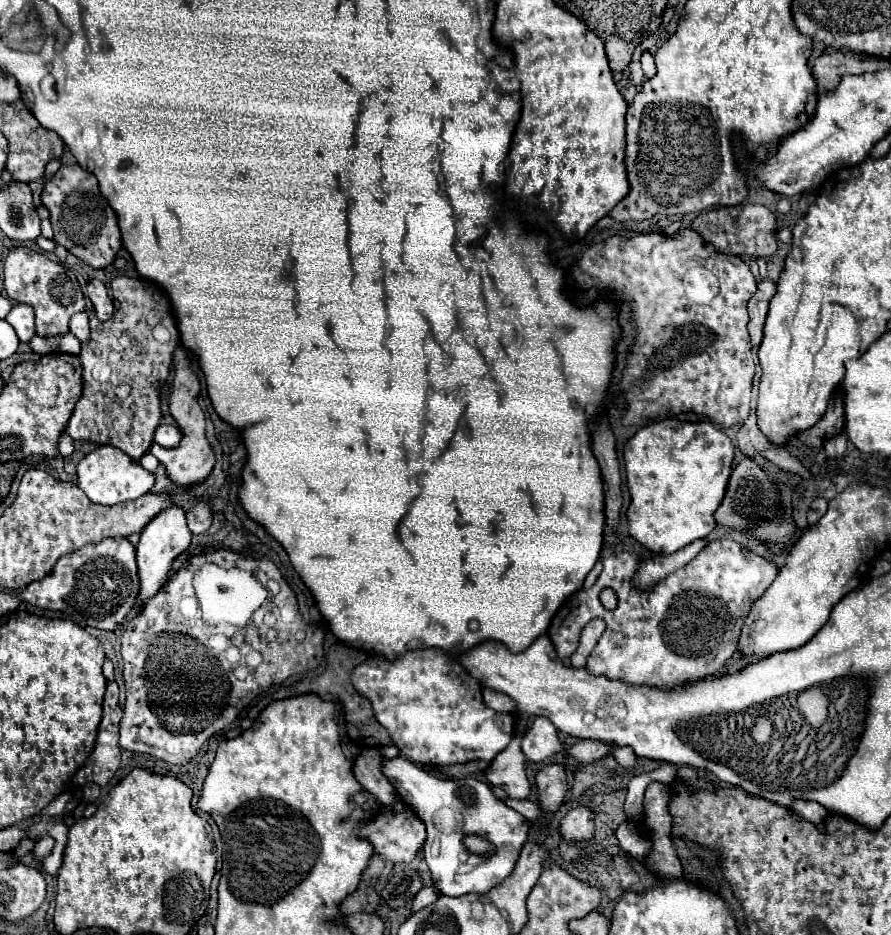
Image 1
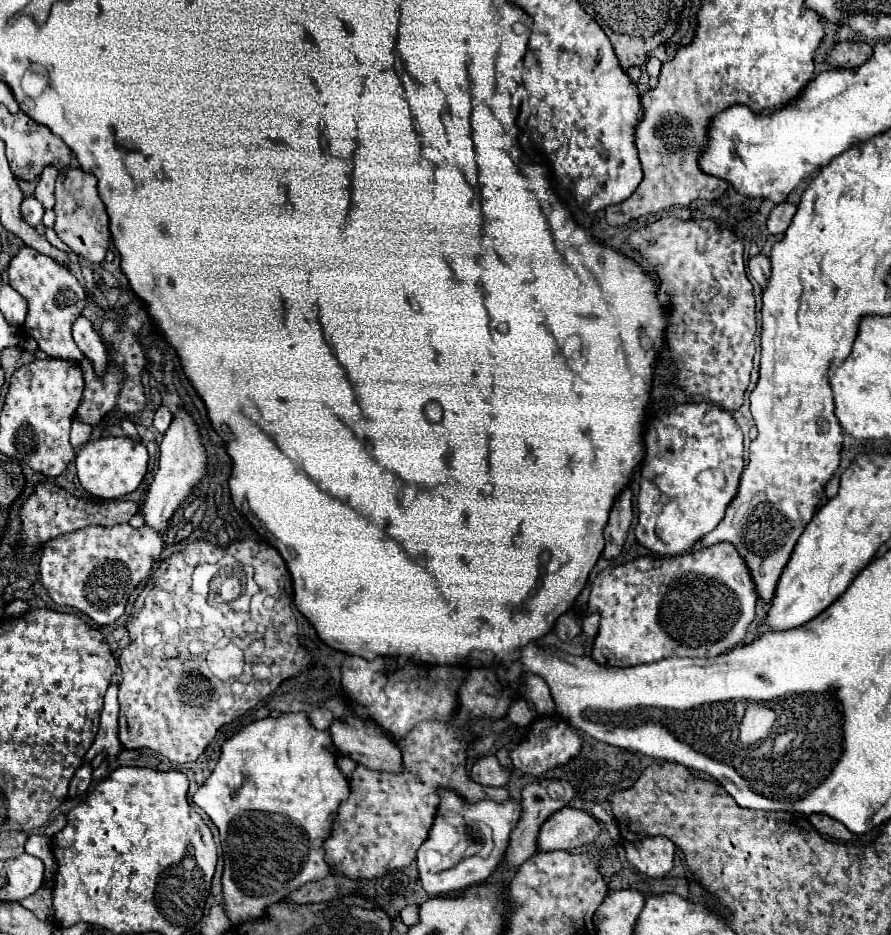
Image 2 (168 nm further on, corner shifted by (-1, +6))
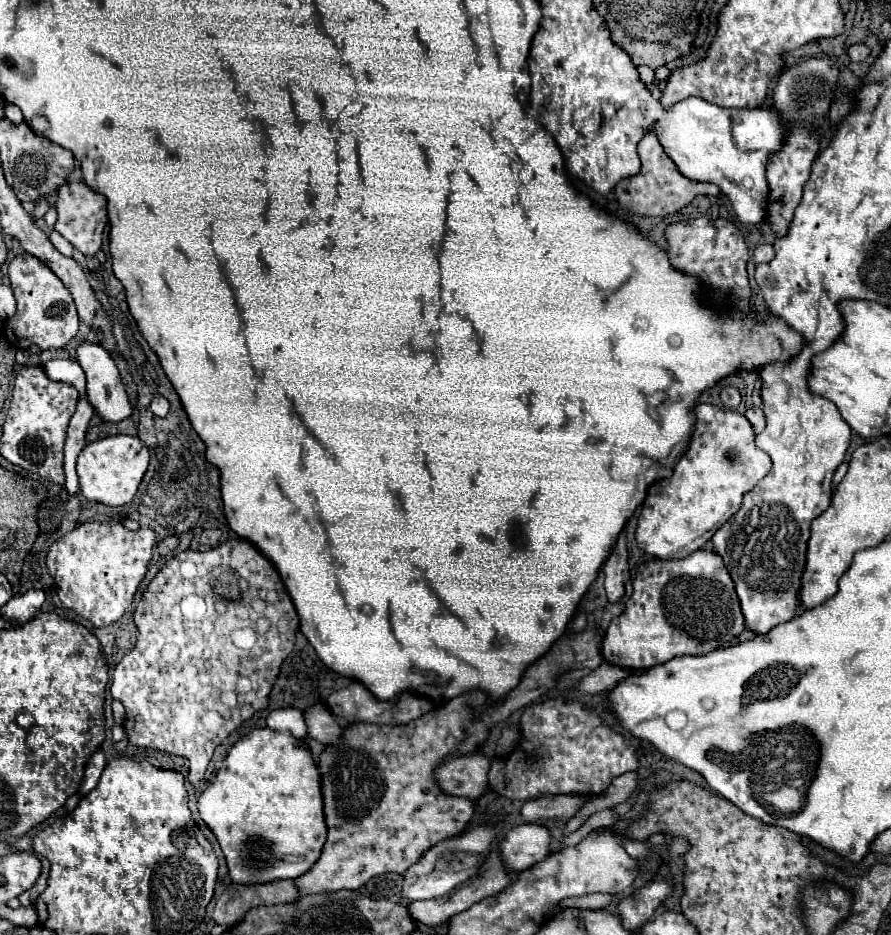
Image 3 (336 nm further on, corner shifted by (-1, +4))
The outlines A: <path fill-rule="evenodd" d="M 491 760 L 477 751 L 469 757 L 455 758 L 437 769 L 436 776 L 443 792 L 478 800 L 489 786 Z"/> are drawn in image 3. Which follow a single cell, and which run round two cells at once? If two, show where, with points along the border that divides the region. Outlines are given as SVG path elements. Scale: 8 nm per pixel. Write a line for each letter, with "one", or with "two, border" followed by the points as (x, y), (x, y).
A: one

